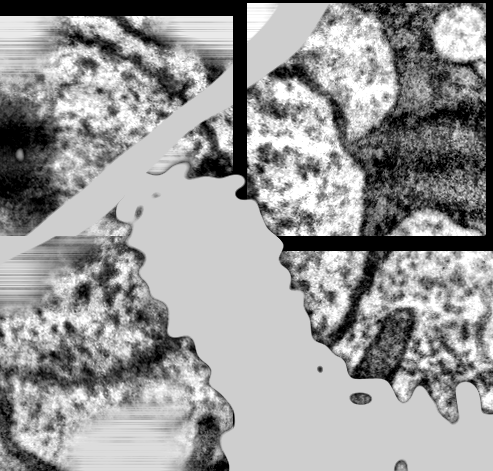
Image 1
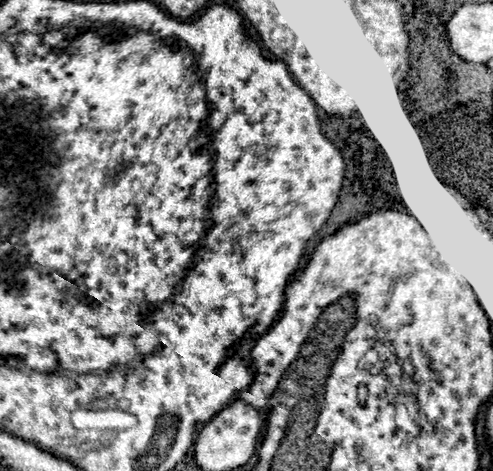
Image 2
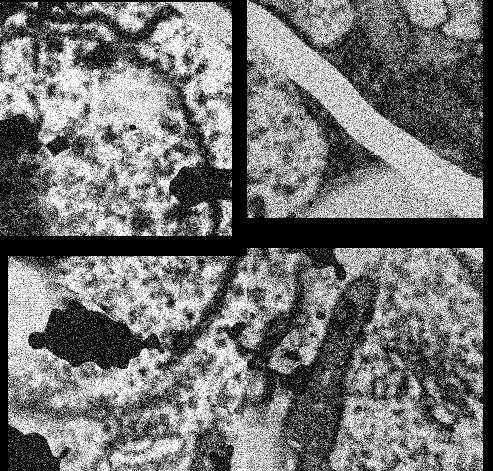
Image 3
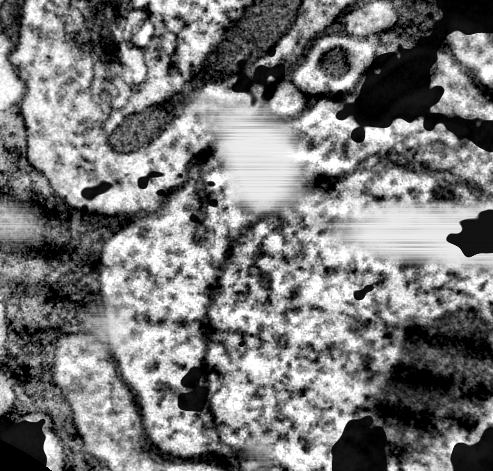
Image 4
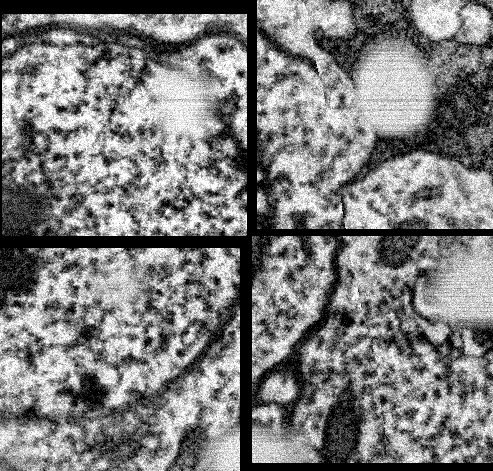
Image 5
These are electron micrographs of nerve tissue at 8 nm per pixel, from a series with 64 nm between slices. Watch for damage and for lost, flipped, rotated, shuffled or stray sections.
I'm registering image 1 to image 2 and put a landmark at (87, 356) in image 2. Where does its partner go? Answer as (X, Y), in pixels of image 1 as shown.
(113, 362)

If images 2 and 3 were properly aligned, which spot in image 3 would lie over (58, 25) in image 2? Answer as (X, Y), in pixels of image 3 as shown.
(37, 40)

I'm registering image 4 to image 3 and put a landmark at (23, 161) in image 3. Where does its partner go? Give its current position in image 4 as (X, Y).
(369, 399)

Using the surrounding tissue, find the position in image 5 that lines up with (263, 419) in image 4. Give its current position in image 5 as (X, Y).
(149, 111)

